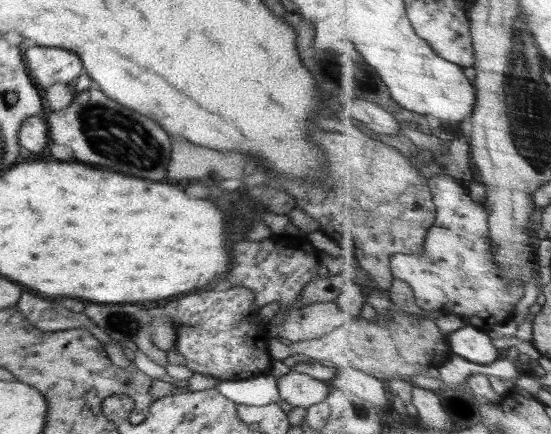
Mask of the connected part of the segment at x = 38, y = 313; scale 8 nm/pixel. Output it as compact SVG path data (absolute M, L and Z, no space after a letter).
M22 294L18 300L16 308L32 322L32 326L44 332L54 332L58 330L68 330L68 328L86 328L92 334L100 334L100 342L108 342L110 338L84 314L66 310L64 306L38 298L34 294Z

